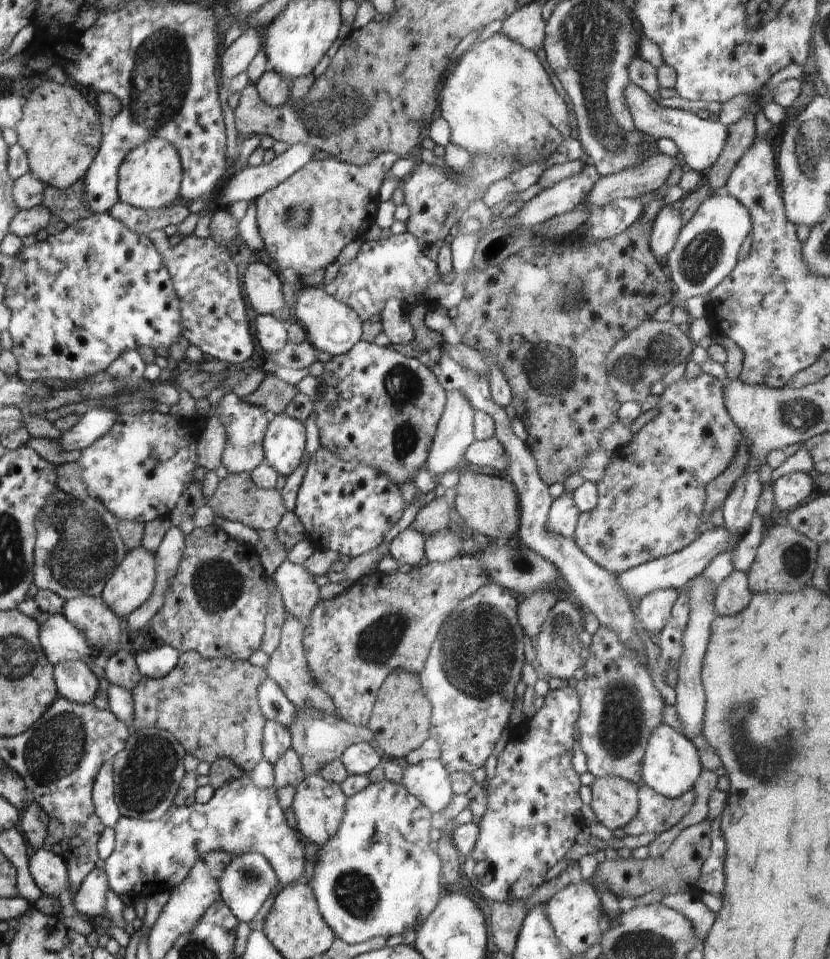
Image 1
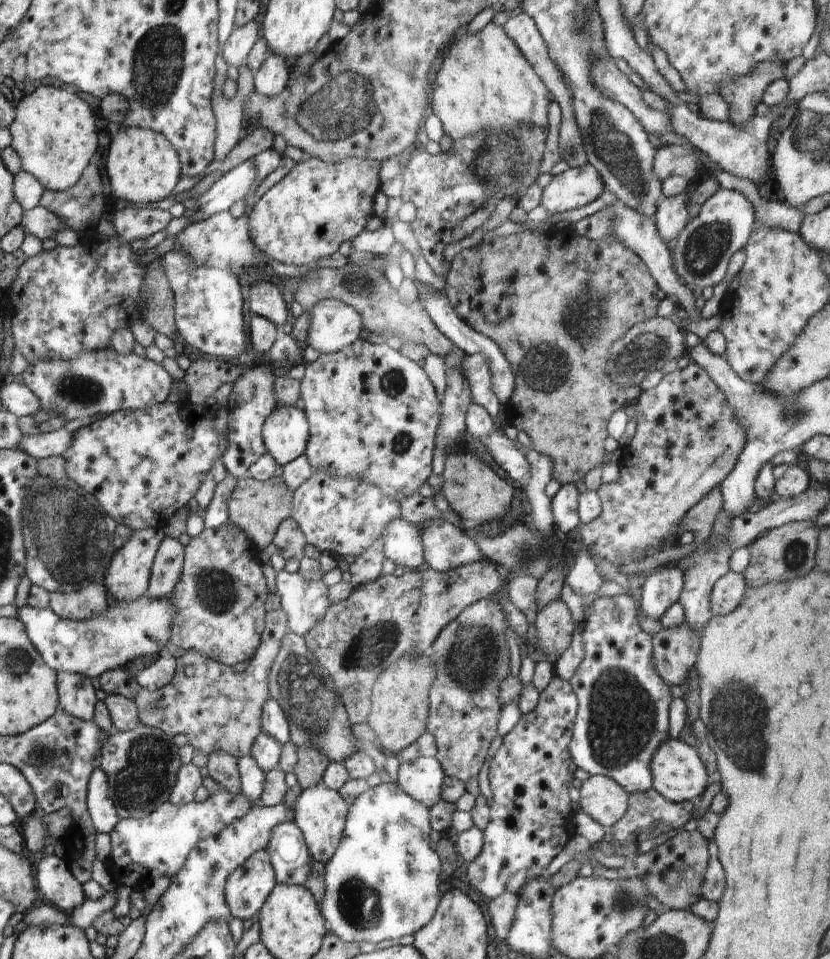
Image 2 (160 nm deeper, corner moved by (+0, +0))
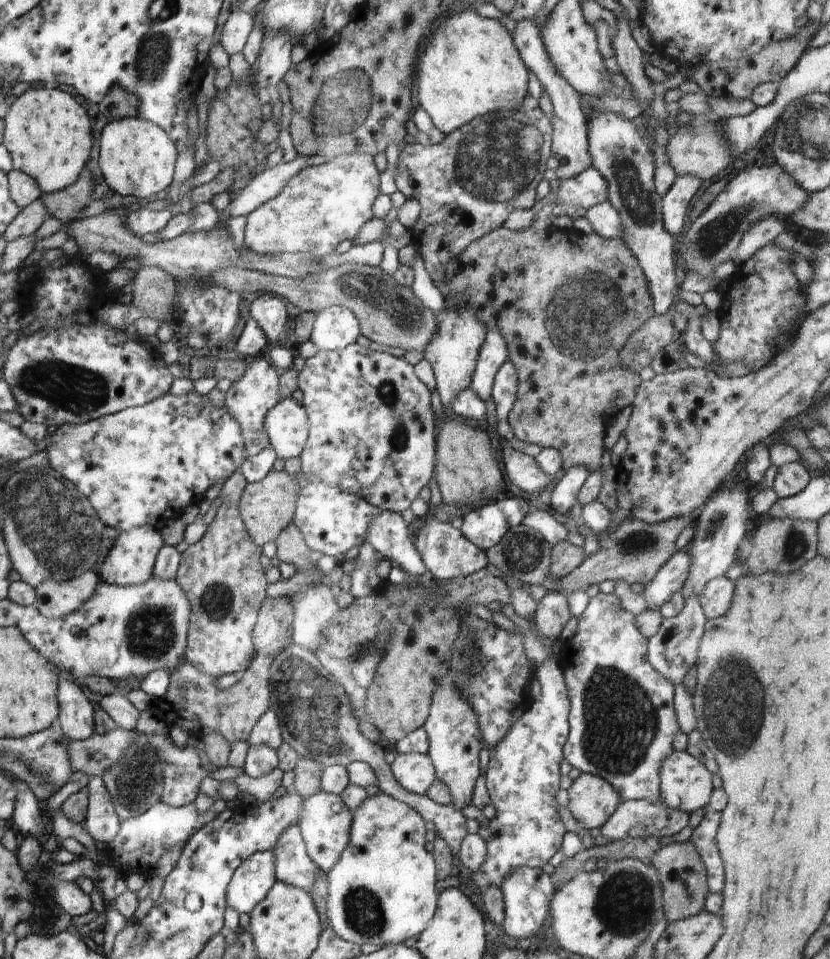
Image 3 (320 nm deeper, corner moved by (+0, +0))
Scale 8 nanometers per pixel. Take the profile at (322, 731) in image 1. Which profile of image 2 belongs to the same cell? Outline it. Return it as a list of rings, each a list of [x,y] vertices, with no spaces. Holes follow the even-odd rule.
[[[314,744],[312,747],[297,747],[297,763],[294,771],[300,788],[306,790],[321,783],[329,761]]]

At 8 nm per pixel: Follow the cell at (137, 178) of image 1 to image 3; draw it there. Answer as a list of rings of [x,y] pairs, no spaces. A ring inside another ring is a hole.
[[[136,115],[135,117],[124,117],[117,121],[109,121],[102,129],[99,140],[101,149],[99,153],[99,166],[103,177],[112,192],[118,192],[127,200],[139,200],[145,202],[155,197],[171,185],[174,165],[178,158],[177,148],[170,140],[169,135],[161,126]]]

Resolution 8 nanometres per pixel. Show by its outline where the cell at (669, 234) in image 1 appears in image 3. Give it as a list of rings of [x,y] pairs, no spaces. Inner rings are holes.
[[[691,174],[677,175],[671,187],[661,197],[661,211],[665,229],[676,237],[684,228],[684,217],[690,200],[702,186],[702,179]]]

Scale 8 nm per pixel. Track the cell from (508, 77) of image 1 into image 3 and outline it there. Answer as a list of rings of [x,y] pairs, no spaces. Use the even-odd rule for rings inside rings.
[[[473,7],[450,12],[450,15],[440,18],[440,26],[425,39],[415,67],[418,102],[428,113],[433,126],[445,135],[473,118],[495,110],[518,109],[528,94],[528,68],[513,43],[513,37],[500,20],[482,17]]]

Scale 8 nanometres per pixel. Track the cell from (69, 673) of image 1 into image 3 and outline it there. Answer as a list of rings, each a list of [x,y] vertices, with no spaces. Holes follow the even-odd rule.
[[[63,679],[59,685],[61,717],[57,727],[75,741],[90,738],[94,734],[94,706],[74,681]]]

